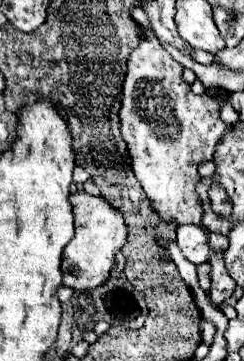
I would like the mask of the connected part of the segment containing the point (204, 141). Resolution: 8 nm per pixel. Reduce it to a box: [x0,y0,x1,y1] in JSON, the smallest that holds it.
[121,29,227,225]

